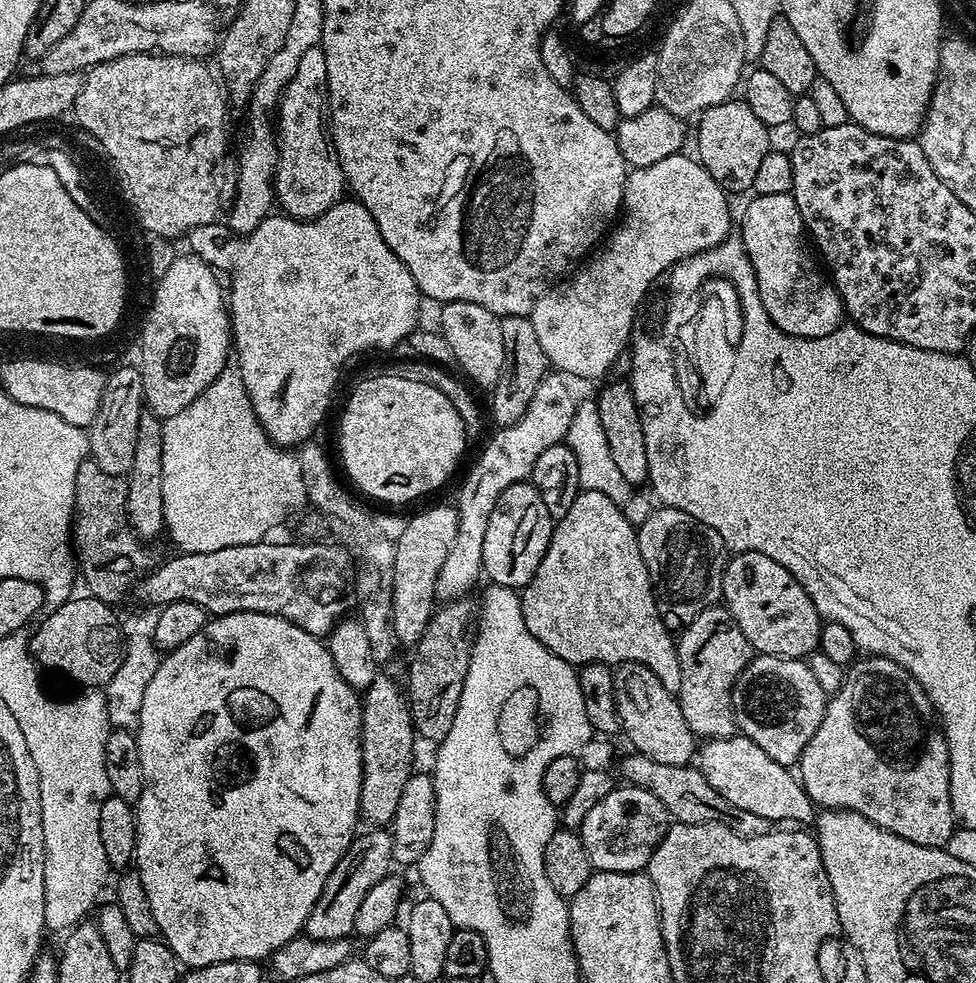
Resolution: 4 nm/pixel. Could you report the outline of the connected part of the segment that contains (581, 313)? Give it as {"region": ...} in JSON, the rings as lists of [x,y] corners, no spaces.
{"region":[[[684,155],[662,158],[662,162],[654,162],[654,166],[631,169],[624,187],[622,215],[614,231],[603,241],[599,251],[579,269],[581,272],[569,284],[561,283],[559,287],[549,288],[542,294],[542,298],[538,298],[538,302],[534,302],[530,319],[542,350],[546,350],[549,365],[557,373],[568,378],[577,376],[580,380],[596,380],[599,376],[606,375],[611,370],[612,363],[623,352],[625,355],[629,347],[634,335],[632,323],[636,320],[636,311],[639,310],[648,287],[660,275],[663,277],[675,268],[680,260],[708,251],[729,239],[731,232],[728,231],[731,228],[733,231],[734,228],[734,216],[732,220],[732,212],[728,209],[729,193],[725,192],[722,186],[718,186],[714,178],[710,178],[699,159]]]}

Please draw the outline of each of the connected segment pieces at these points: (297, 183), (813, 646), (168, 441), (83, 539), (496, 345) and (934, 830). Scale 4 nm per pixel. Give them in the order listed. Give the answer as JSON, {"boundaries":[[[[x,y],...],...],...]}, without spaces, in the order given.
{"boundaries":[[[[317,46],[302,54],[298,70],[284,86],[278,105],[280,165],[276,168],[276,200],[287,215],[298,220],[315,220],[346,192],[344,171],[326,127],[328,115],[326,54],[323,47]]],[[[761,552],[735,553],[725,563],[722,590],[728,613],[759,655],[804,660],[819,649],[822,613],[816,608],[816,600],[806,594],[804,584],[796,580],[786,566],[778,566],[774,558],[766,558]]],[[[225,366],[218,374],[218,378],[214,378],[214,382],[210,382],[210,386],[206,386],[206,390],[202,390],[202,394],[198,394],[198,398],[194,398],[194,402],[190,402],[190,406],[186,406],[186,410],[178,410],[178,414],[167,417],[163,421],[163,425],[162,510],[164,511],[164,526],[166,536],[169,536],[177,544],[177,549],[180,552],[209,552],[210,550],[226,550],[226,546],[246,546],[247,544],[261,543],[267,537],[264,535],[271,528],[278,527],[295,508],[300,508],[303,505],[305,507],[309,503],[297,453],[285,450],[266,434],[266,430],[260,425],[254,414],[254,406],[250,402],[250,394],[239,367]]],[[[91,458],[78,466],[76,475],[76,510],[74,513],[74,552],[78,557],[78,572],[88,583],[87,591],[97,600],[119,605],[124,591],[153,567],[154,559],[147,552],[145,541],[132,530],[128,520],[126,498],[128,482],[123,476],[98,470]]],[[[455,300],[444,304],[441,309],[438,331],[444,335],[446,342],[450,342],[450,347],[454,349],[455,367],[461,368],[465,372],[463,375],[477,389],[479,389],[478,387],[485,388],[485,390],[495,388],[504,369],[501,317],[486,310],[486,306],[478,306],[478,302],[458,302]]],[[[871,654],[857,659],[845,671],[842,686],[832,695],[826,706],[822,726],[818,726],[818,730],[814,730],[814,738],[810,738],[806,750],[802,750],[800,755],[798,779],[804,788],[804,793],[810,797],[813,805],[819,806],[821,809],[845,808],[851,812],[862,814],[862,818],[870,818],[870,822],[882,826],[882,830],[890,830],[890,834],[898,834],[902,838],[906,838],[906,842],[914,842],[918,846],[944,848],[957,827],[958,821],[952,814],[952,803],[950,802],[950,768],[948,766],[950,745],[946,742],[943,731],[935,730],[936,732],[931,732],[920,721],[920,716],[929,715],[931,717],[933,712],[932,703],[928,701],[928,695],[924,693],[924,687],[905,668],[898,666],[898,662],[894,662],[885,656],[873,656]]]]}

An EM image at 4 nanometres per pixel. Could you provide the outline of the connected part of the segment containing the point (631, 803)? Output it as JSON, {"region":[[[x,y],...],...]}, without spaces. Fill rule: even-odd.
{"region":[[[631,786],[613,787],[606,798],[602,798],[586,814],[579,826],[579,834],[586,846],[593,869],[602,872],[639,872],[647,869],[658,842],[670,827],[668,811],[650,794]]]}

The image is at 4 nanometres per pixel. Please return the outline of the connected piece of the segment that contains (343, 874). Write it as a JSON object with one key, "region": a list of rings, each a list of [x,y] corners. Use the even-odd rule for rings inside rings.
{"region":[[[380,826],[368,831],[372,832],[361,831],[353,839],[346,854],[342,854],[338,866],[334,866],[330,878],[326,878],[326,886],[322,890],[318,902],[314,902],[314,910],[304,924],[304,932],[308,937],[315,940],[349,939],[353,935],[355,919],[362,902],[365,901],[366,894],[369,894],[378,882],[393,871],[391,831]]]}

